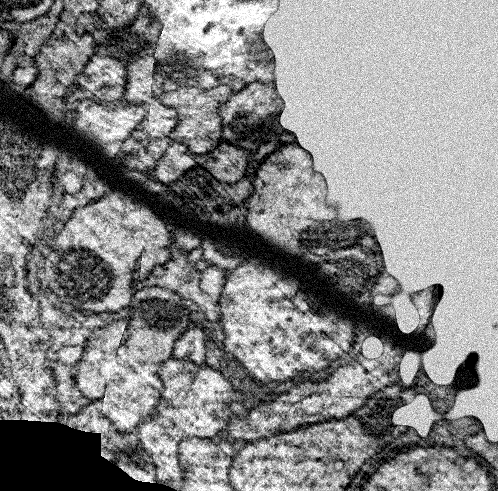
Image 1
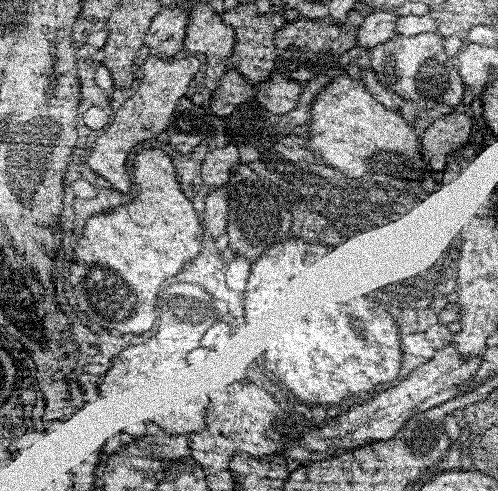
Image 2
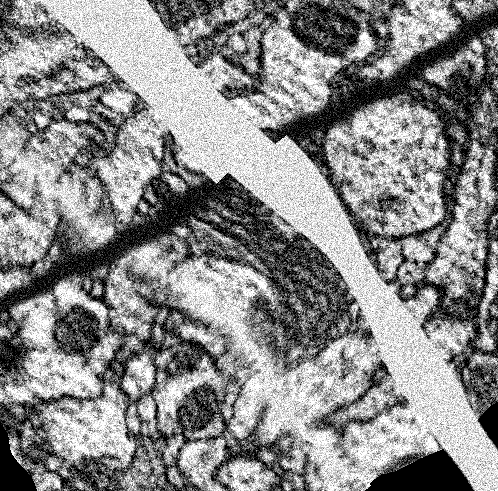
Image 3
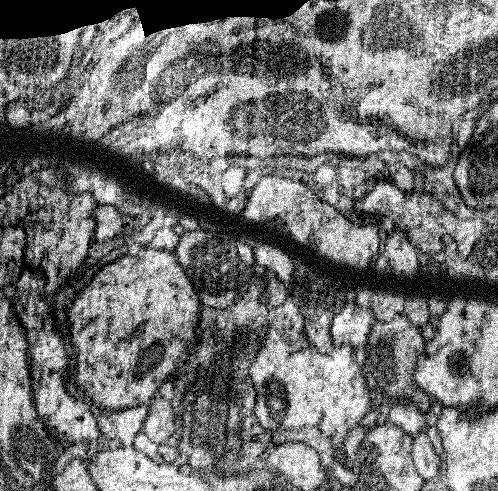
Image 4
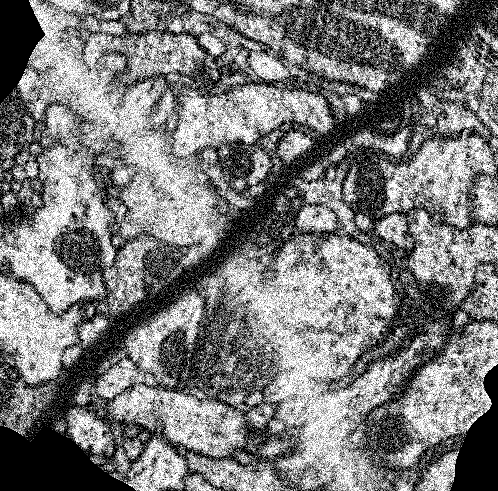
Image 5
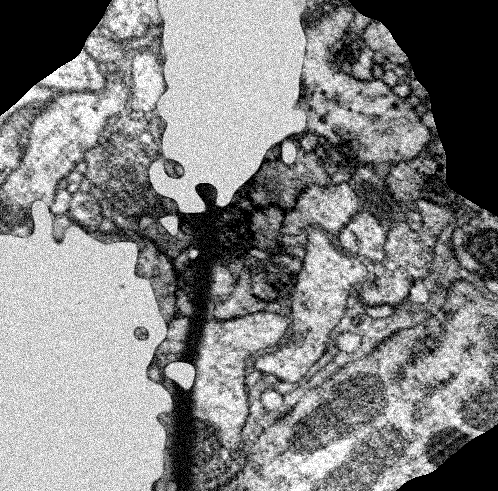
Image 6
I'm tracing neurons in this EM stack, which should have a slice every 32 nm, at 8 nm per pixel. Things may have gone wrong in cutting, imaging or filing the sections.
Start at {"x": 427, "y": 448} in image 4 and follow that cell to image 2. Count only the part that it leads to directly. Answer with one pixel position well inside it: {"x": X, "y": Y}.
{"x": 410, "y": 25}

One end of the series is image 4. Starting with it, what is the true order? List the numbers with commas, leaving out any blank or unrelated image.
4, 6, 1, 2, 3, 5

